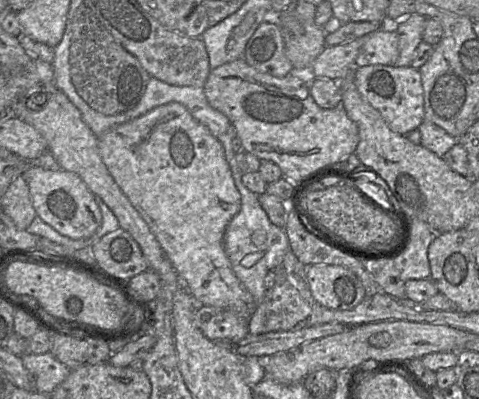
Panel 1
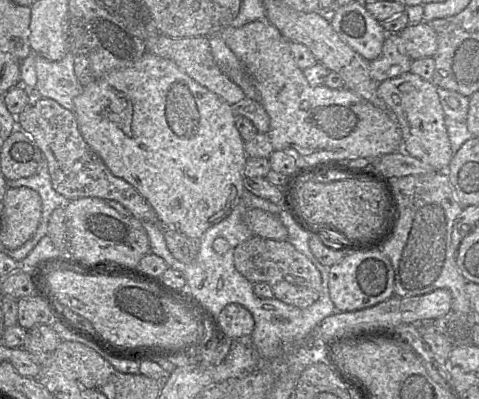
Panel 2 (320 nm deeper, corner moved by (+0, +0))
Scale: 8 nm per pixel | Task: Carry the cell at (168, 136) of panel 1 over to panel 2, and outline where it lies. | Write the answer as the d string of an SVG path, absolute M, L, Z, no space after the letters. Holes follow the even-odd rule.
M147 51L140 60L138 60L133 66L122 69L122 70L114 70L109 72L108 74L104 75L99 80L96 80L87 86L83 87L83 92L76 96L74 98L74 114L77 119L78 129L84 139L84 141L89 145L89 147L102 159L106 167L109 169L109 171L115 176L120 179L123 179L127 183L129 183L134 189L148 202L148 204L152 207L152 209L155 211L157 218L160 223L160 228L163 230L164 235L164 229L168 230L175 230L177 232L180 232L184 234L185 236L193 239L200 239L202 235L213 225L219 223L223 219L225 219L230 212L238 205L239 200L244 192L244 168L246 161L248 159L248 156L245 152L244 143L245 141L242 139L238 129L235 126L235 113L232 109L232 106L227 103L225 100L223 100L220 96L217 94L209 91L207 88L203 87L199 83L197 83L195 80L193 80L190 76L188 76L186 73L184 73L173 61L159 57L157 55L154 55Z

